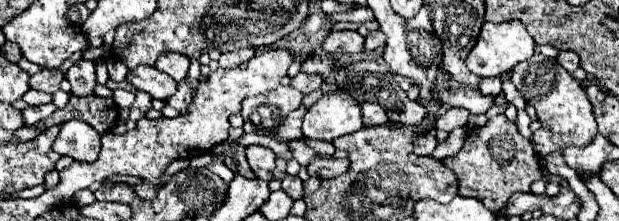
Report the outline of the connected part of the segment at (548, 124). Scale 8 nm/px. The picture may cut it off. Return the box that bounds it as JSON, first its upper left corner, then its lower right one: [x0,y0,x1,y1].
[510,52,598,156]

